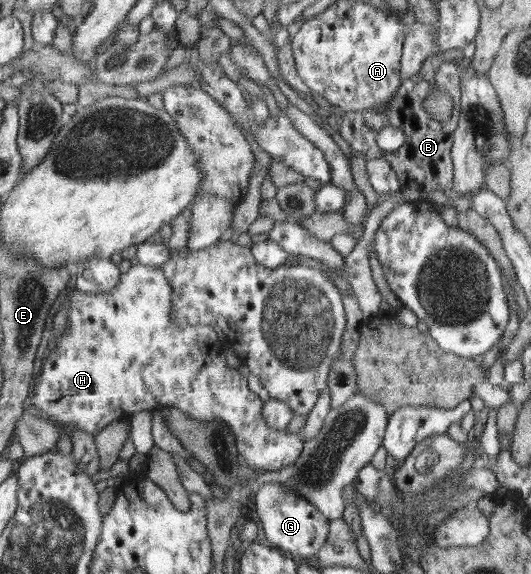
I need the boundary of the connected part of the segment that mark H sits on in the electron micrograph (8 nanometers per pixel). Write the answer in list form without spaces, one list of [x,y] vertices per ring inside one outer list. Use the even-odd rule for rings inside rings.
[[[133,264],[132,267],[126,272],[121,274],[120,284],[112,292],[100,294],[88,294],[81,288],[74,289],[72,293],[71,308],[69,308],[69,328],[63,334],[63,338],[59,338],[56,344],[51,347],[48,352],[47,365],[45,366],[45,374],[42,378],[37,380],[35,385],[34,397],[30,403],[34,404],[38,410],[46,413],[50,420],[56,420],[61,424],[80,424],[86,432],[98,435],[106,426],[112,422],[125,420],[140,411],[154,411],[164,407],[175,406],[180,411],[186,413],[188,417],[200,421],[200,423],[212,423],[212,421],[220,421],[224,425],[228,425],[232,429],[235,436],[236,446],[238,447],[239,454],[245,460],[248,467],[256,467],[260,469],[269,470],[282,470],[288,465],[293,465],[301,455],[305,442],[298,435],[290,435],[286,431],[278,431],[274,427],[268,426],[262,418],[262,409],[264,409],[265,402],[258,400],[258,394],[254,394],[248,386],[248,378],[242,376],[238,369],[232,369],[224,356],[222,356],[221,342],[218,338],[218,328],[208,325],[186,325],[181,327],[173,321],[173,294],[175,288],[172,286],[172,281],[167,277],[163,269],[144,266],[142,264]]]

